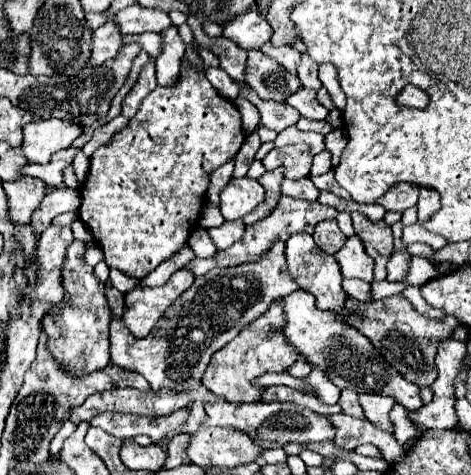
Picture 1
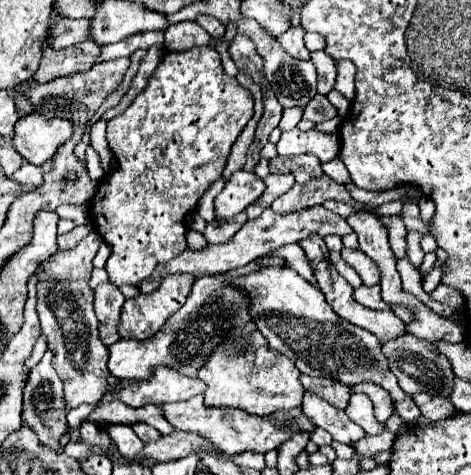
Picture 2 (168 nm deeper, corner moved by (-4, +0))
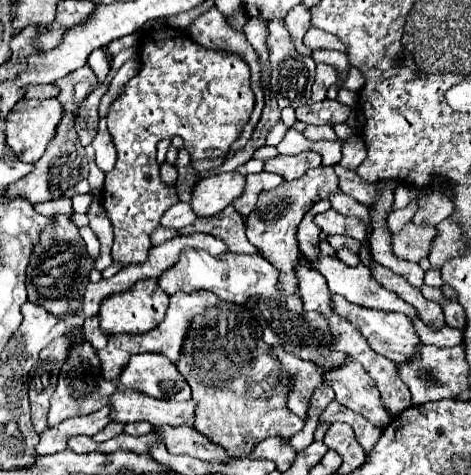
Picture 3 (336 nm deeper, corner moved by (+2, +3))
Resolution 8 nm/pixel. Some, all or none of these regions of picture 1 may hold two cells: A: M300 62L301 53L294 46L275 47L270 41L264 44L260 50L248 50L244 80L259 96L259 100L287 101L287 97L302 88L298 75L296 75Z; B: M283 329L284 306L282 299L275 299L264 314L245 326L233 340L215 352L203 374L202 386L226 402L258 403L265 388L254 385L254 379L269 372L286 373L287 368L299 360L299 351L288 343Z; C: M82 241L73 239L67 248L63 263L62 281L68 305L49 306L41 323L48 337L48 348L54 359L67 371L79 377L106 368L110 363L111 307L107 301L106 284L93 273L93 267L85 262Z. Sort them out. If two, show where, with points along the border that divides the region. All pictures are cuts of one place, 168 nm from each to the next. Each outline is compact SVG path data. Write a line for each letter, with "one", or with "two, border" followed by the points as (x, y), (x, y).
A: two, border (259, 50), (278, 62), (288, 73), (295, 75)
B: one
C: one

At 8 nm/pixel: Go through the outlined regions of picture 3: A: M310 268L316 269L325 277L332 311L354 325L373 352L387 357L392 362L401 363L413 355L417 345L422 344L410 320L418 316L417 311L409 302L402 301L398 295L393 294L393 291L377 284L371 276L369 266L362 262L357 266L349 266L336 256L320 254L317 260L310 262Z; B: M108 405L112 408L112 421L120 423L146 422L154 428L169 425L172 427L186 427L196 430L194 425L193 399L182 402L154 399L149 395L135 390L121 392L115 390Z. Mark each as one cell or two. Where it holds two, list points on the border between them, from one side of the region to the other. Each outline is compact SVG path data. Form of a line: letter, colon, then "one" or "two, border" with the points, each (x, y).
A: two, border (330, 294), (337, 293), (350, 303), (361, 306), (383, 311), (402, 312), (410, 318)
B: one

